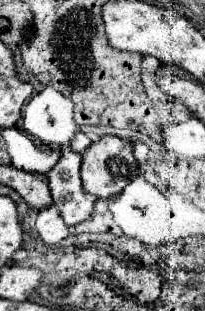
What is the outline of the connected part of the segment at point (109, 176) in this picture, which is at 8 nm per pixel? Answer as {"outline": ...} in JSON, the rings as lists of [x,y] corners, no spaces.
{"outline":[[[119,136],[99,138],[81,156],[83,156],[83,162],[81,162],[83,190],[89,194],[95,194],[99,198],[109,198],[109,196],[119,194],[137,174],[137,160],[133,156],[133,148],[127,140],[123,140]]]}

